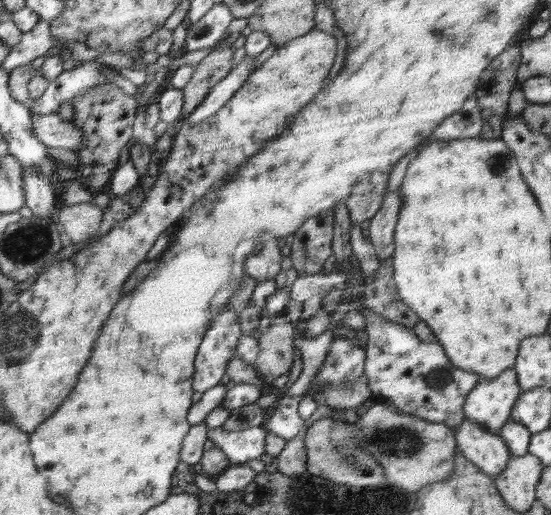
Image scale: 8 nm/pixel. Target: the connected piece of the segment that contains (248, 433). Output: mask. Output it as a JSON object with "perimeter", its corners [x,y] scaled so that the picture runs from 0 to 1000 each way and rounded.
{"perimeter":[[[397,827],[376,837],[376,852],[387,856],[417,893],[416,907],[475,887],[479,845],[483,837],[475,827],[436,831],[432,837],[410,837]]]}

